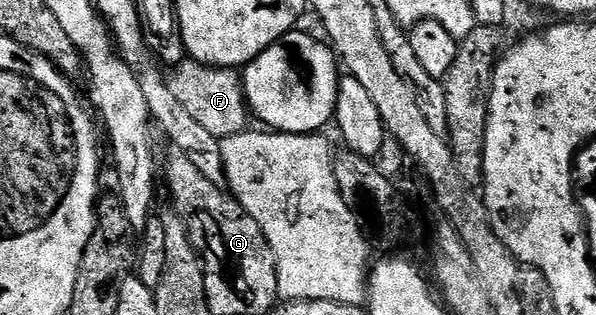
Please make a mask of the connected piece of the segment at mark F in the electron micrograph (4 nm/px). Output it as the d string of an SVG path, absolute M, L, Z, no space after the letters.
M185 60L175 67L176 70L167 79L171 92L179 101L210 132L218 139L229 138L235 134L245 133L249 129L250 111L248 101L244 99L244 84L239 69L222 66L207 66L201 62Z

